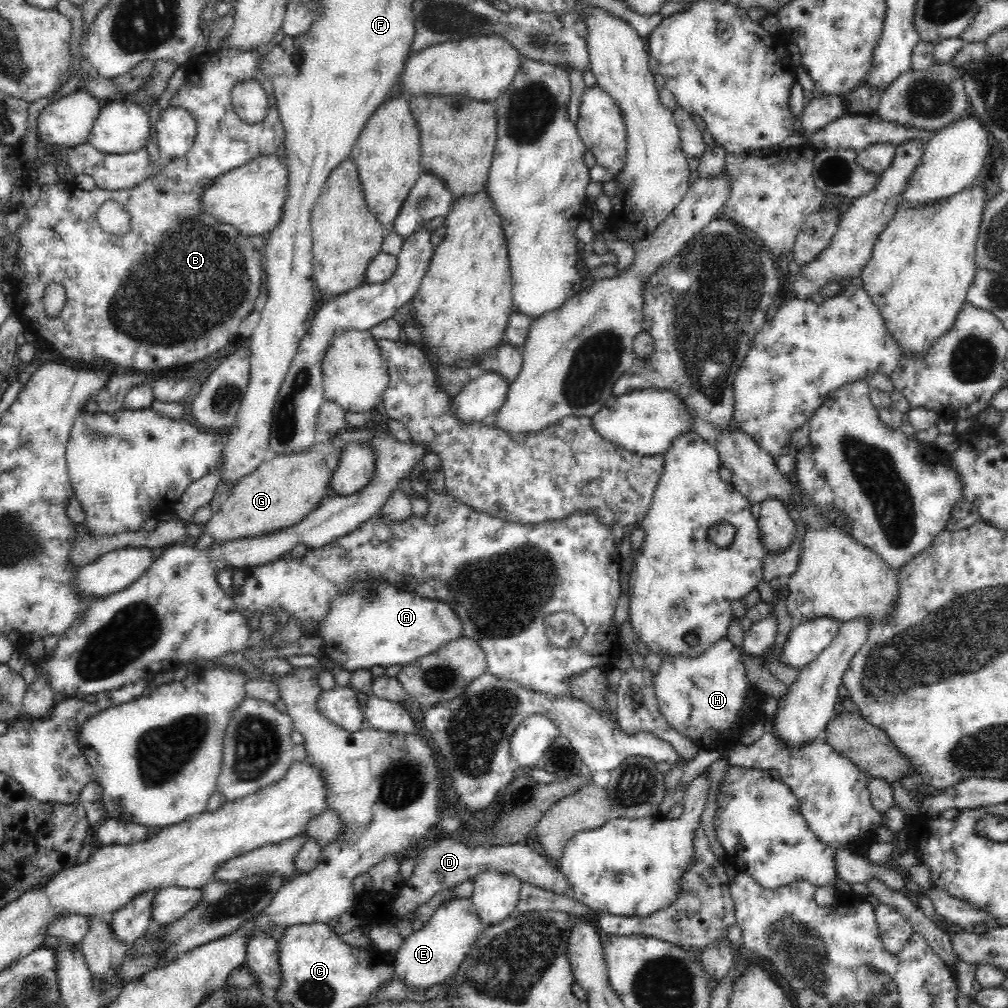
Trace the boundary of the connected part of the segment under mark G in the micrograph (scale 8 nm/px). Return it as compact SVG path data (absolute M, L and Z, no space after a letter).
M314 442L314 445L309 449L310 452L272 455L262 461L253 473L247 474L230 488L226 500L207 522L205 532L215 542L230 542L270 534L271 531L294 526L302 518L306 518L306 514L310 514L329 496L328 484L341 458L340 448L332 446L330 442Z

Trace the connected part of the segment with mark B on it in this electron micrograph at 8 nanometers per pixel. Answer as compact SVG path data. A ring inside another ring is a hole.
M216 49L208 50L198 53L190 65L185 67L187 81L185 85L171 98L168 106L180 107L186 109L186 112L190 115L194 115L194 122L196 124L196 138L194 144L190 150L181 156L174 159L165 161L163 170L159 171L159 174L152 179L143 180L138 187L126 188L123 190L104 190L93 186L88 192L86 190L79 189L74 181L60 181L60 184L48 184L42 186L40 198L32 208L26 212L24 222L19 226L16 236L18 238L20 248L18 248L18 254L13 256L13 269L8 274L8 280L12 282L12 296L11 302L13 304L13 310L19 316L20 322L30 331L35 334L40 334L42 338L45 338L46 342L51 346L54 356L65 360L66 358L75 358L75 360L81 362L96 362L96 364L109 364L114 366L116 371L124 371L124 373L136 373L145 371L146 373L152 372L154 368L166 368L174 366L199 366L203 364L211 354L226 348L228 344L238 342L240 340L240 334L238 327L240 323L248 314L251 314L255 310L256 298L260 294L260 286L263 286L264 278L262 276L262 269L264 265L264 255L261 250L256 249L249 236L244 235L242 231L234 229L229 224L222 224L216 217L208 215L206 208L202 205L202 194L205 193L206 186L210 186L218 176L226 174L226 172L245 166L247 162L250 162L252 158L256 158L258 154L274 154L282 143L285 142L285 130L283 122L281 121L279 112L273 108L275 104L275 94L273 91L272 81L266 78L262 74L261 68L261 55L256 52L238 53L236 49ZM247 80L254 80L262 85L262 88L267 94L267 99L270 102L271 109L266 114L266 118L258 126L249 126L243 124L233 110L231 101L232 88L239 82ZM114 200L117 204L120 204L130 219L131 232L128 235L114 236L108 235L100 229L99 222L97 220L97 210L104 204L105 201ZM50 282L61 284L65 288L65 300L64 308L62 312L51 318L46 314L46 310L43 304L42 296L44 296L44 290Z

